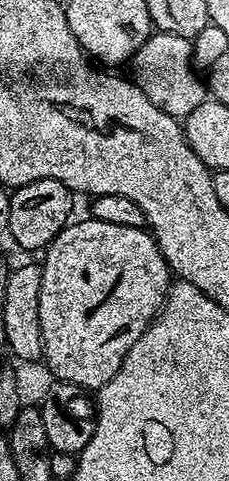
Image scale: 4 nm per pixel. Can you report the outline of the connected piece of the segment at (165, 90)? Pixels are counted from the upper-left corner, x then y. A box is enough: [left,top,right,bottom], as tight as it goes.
[132,33,208,120]

